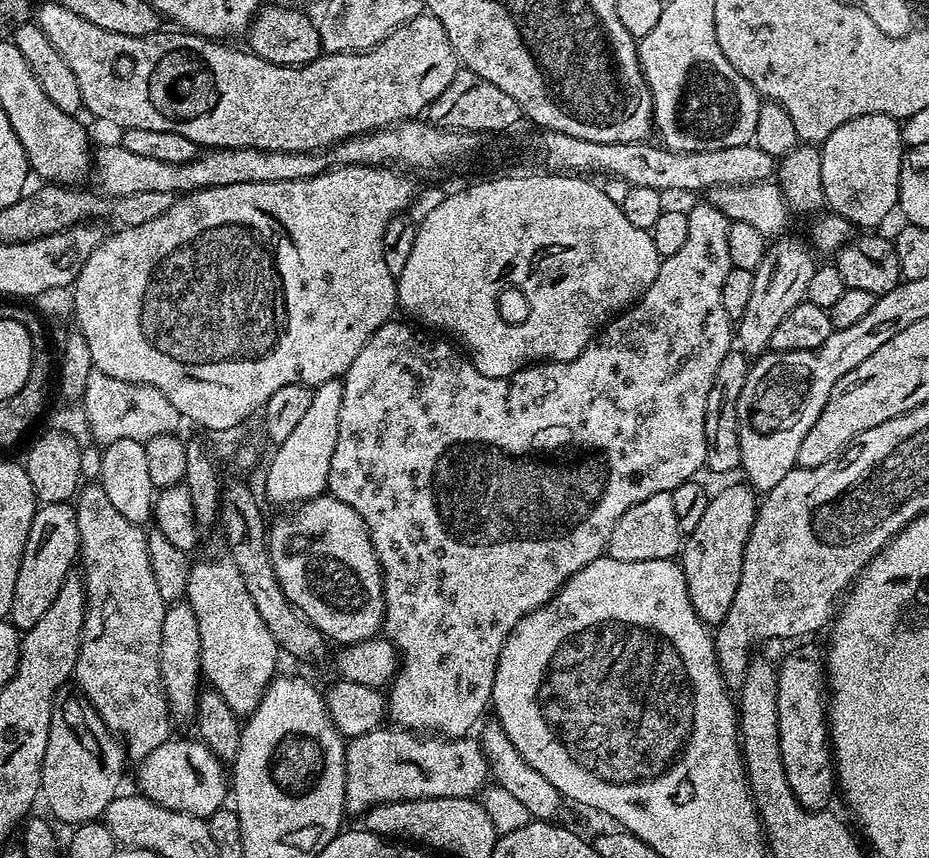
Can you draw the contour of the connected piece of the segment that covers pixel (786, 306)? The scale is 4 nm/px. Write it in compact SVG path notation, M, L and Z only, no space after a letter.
M773 239L765 247L762 262L754 272L754 287L748 305L734 328L734 340L739 351L749 358L769 351L770 334L774 334L774 329L786 314L790 314L790 310L794 310L794 306L805 303L806 286L810 286L810 278L818 266L817 261L812 261L813 253L807 243L804 245L800 240L788 239Z

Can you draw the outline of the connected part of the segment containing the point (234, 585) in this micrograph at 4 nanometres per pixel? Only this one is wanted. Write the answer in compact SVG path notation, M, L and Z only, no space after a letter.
M223 555L193 563L186 601L198 620L203 675L214 691L226 698L226 706L244 718L255 710L264 689L277 675L278 649L274 634L266 630L266 622L262 622L246 591L238 566L234 566L231 555Z

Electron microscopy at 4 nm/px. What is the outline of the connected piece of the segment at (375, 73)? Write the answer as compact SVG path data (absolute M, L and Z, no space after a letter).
M54 2L39 5L38 23L42 34L50 38L54 50L66 58L66 66L70 66L74 78L78 78L78 90L82 90L82 102L86 112L105 120L108 124L117 124L117 129L133 128L134 130L170 130L174 134L182 134L182 138L190 138L201 149L213 148L257 148L258 150L286 150L287 152L318 152L332 145L342 142L351 136L365 136L368 132L377 132L379 128L390 128L393 124L401 124L403 120L411 120L419 117L446 86L454 78L458 67L456 51L450 46L450 38L446 38L446 30L442 30L442 22L430 14L425 14L398 26L394 34L390 34L378 46L374 46L365 52L330 52L321 54L314 62L293 66L291 64L275 64L258 58L251 50L239 52L231 48L231 43L210 40L206 36L197 36L194 32L161 30L149 36L127 36L126 34L114 34L102 30L102 26L94 26L94 22L86 22L86 18L78 18L74 10L66 10L66 6L58 6Z

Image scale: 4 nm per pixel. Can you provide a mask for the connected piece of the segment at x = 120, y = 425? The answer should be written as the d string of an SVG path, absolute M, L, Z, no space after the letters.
M95 370L86 382L82 407L89 418L91 439L100 446L113 444L122 438L143 442L158 438L158 434L173 434L177 431L176 427L182 424L180 412L174 410L170 398L166 398L162 390L124 382L122 378L110 378L110 374Z

